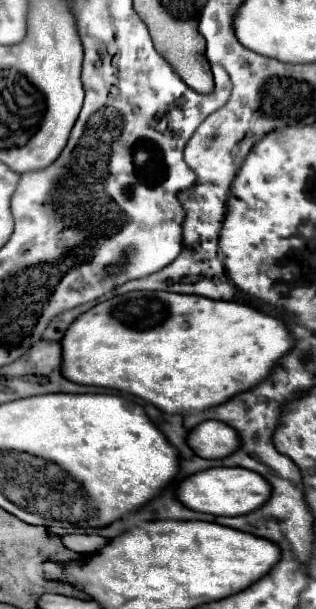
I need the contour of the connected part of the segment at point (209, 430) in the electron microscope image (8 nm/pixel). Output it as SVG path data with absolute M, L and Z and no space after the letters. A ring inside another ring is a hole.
M206 420L200 422L200 426L194 426L188 432L186 442L200 458L226 458L240 446L236 432L216 420Z

